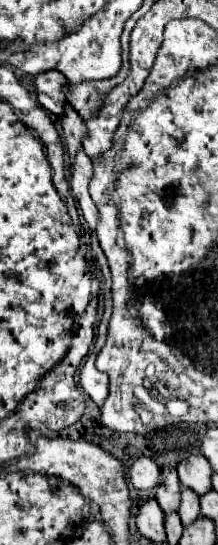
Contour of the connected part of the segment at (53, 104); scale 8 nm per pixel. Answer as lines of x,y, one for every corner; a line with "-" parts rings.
48,71
44,75
38,75
34,81
40,105
56,117
60,117
60,113
64,111
64,101
68,101
64,97
64,85
66,83
68,83
66,77
60,75
58,71

